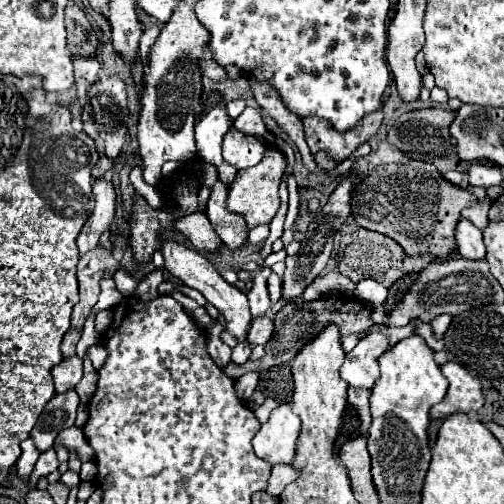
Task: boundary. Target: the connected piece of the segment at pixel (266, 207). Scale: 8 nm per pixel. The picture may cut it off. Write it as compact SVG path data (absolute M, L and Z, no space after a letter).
M267 145L263 159L255 167L249 167L249 169L237 173L237 179L229 187L227 207L229 207L229 211L241 213L245 217L249 229L253 229L255 225L261 225L261 223L271 223L273 215L277 213L277 209L279 209L279 185L281 185L283 171L285 171L285 157L277 149Z

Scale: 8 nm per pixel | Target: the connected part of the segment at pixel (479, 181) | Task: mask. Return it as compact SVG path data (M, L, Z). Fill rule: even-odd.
M471 163L467 169L467 177L469 177L469 185L479 185L479 187L491 187L491 185L499 185L503 181L503 173L497 165L475 165Z

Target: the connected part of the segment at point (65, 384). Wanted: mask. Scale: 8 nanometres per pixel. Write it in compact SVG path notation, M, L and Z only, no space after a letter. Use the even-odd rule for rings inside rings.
M77 355L67 357L59 365L55 365L51 373L53 373L53 381L55 381L55 391L65 393L65 391L73 389L81 381L83 361Z

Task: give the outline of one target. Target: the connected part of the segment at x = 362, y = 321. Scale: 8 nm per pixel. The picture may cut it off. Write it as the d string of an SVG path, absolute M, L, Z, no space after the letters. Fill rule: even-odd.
M325 295L319 297L315 301L289 301L283 309L279 309L273 317L275 321L275 331L271 335L271 341L267 341L267 353L261 361L247 361L243 365L237 365L232 361L223 369L225 374L234 379L239 379L245 375L247 371L265 371L271 369L275 365L283 365L283 363L291 363L295 359L295 353L299 353L299 349L303 349L303 345L307 345L307 341L313 341L327 325L337 325L341 335L357 335L363 337L367 333L367 329L375 323L371 319L371 307L361 303L357 297L353 295Z

